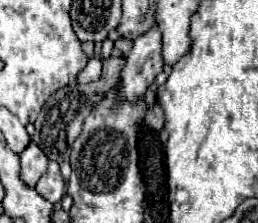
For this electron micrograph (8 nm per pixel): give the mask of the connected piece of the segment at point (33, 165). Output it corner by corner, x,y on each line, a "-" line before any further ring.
32,142
22,154
20,154
20,172
22,180
28,186
36,186
36,180
46,172
48,158
42,154
42,150

